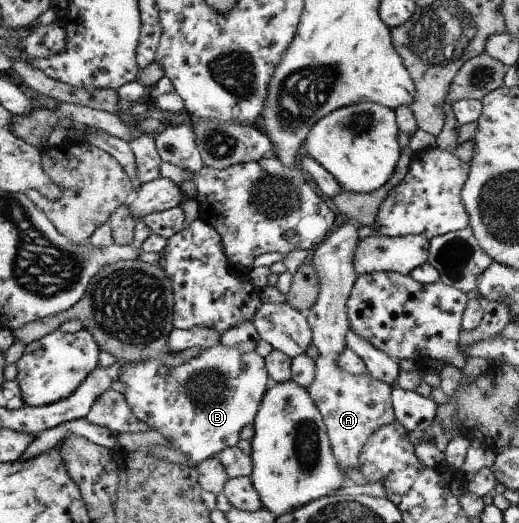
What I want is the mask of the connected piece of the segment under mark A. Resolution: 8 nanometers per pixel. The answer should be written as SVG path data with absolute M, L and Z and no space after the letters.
M351 221L350 224L330 232L328 238L319 243L308 258L319 279L319 294L314 305L306 311L305 318L312 332L311 343L318 349L319 356L314 359L315 376L307 389L320 410L327 427L331 450L344 475L347 475L350 467L359 470L359 455L371 435L378 428L396 420L391 398L392 387L374 379L369 373L349 374L337 364L340 354L347 347L346 334L351 329L346 302L358 277L353 266L353 257L360 241L359 229Z

